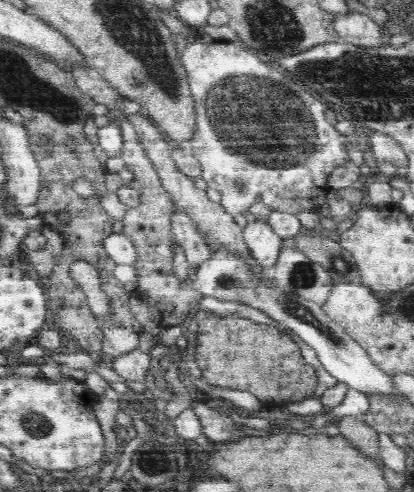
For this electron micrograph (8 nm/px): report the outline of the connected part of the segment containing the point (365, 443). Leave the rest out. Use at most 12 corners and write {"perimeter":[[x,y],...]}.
{"perimeter":[[346,416],[340,435],[374,462],[382,463],[378,432],[361,417]]}

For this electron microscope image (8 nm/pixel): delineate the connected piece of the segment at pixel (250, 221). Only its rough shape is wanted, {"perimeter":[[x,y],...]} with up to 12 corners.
{"perimeter":[[248,213],[243,239],[265,271],[285,245],[268,222]]}

